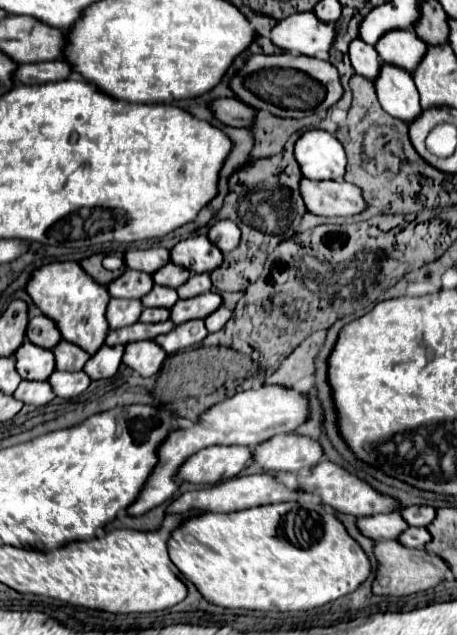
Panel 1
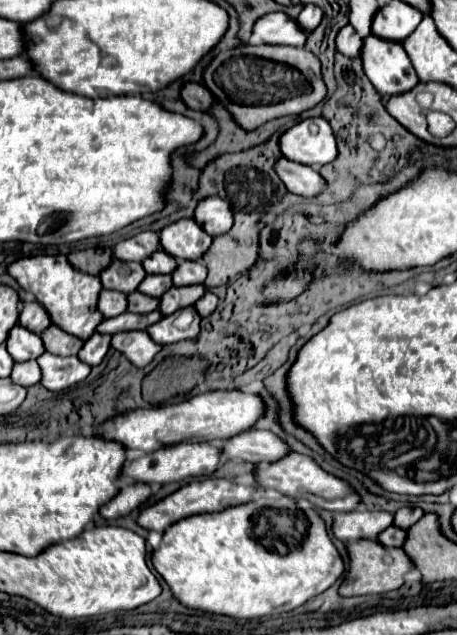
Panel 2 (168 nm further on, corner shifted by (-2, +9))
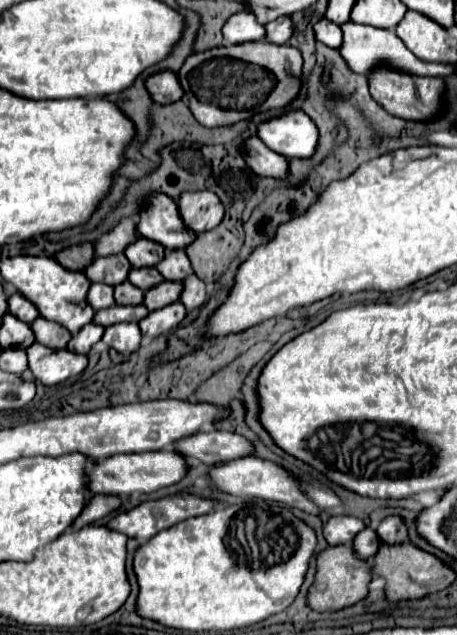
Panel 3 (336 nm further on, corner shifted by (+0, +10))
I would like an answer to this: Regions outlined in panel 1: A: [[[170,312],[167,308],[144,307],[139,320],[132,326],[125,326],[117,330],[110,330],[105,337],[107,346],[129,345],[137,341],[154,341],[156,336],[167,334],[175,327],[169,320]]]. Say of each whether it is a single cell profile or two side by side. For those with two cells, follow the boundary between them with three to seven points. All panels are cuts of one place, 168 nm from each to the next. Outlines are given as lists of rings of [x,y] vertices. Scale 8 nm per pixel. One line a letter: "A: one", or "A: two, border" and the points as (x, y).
A: two, border (168, 319), (157, 322), (138, 321)

